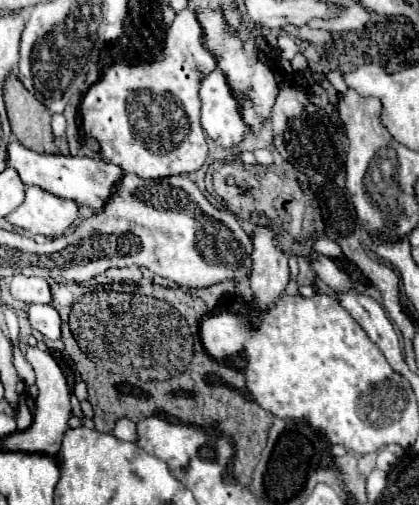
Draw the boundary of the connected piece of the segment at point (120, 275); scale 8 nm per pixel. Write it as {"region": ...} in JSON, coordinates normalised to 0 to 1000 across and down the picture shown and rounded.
{"region":[[[296,529],[296,533],[258,533],[253,549],[267,556],[291,556],[291,560],[329,560],[339,552],[334,529]]]}

